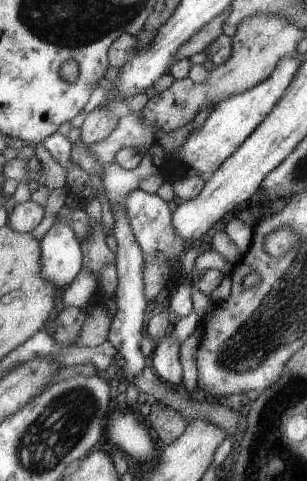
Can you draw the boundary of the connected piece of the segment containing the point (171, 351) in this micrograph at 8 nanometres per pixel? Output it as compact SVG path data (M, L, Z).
M168 333L154 348L152 366L157 375L168 384L182 382L183 366L178 360L181 343Z

